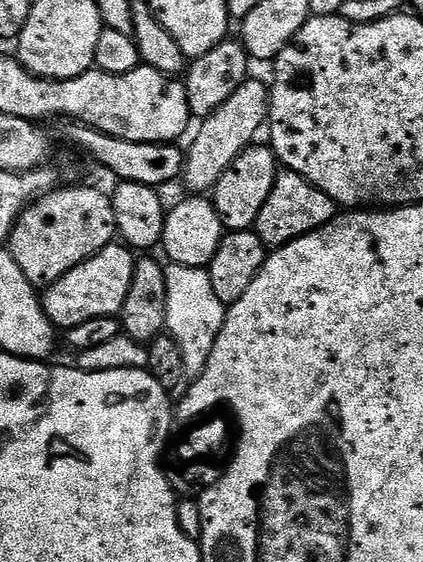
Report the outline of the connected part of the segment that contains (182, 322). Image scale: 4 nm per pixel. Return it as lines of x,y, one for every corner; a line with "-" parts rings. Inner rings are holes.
171,264
166,270
166,331
172,340
182,349
182,365
189,380
198,378
210,361
214,341
224,324
226,305
218,301
214,294
214,285
203,267
187,267

